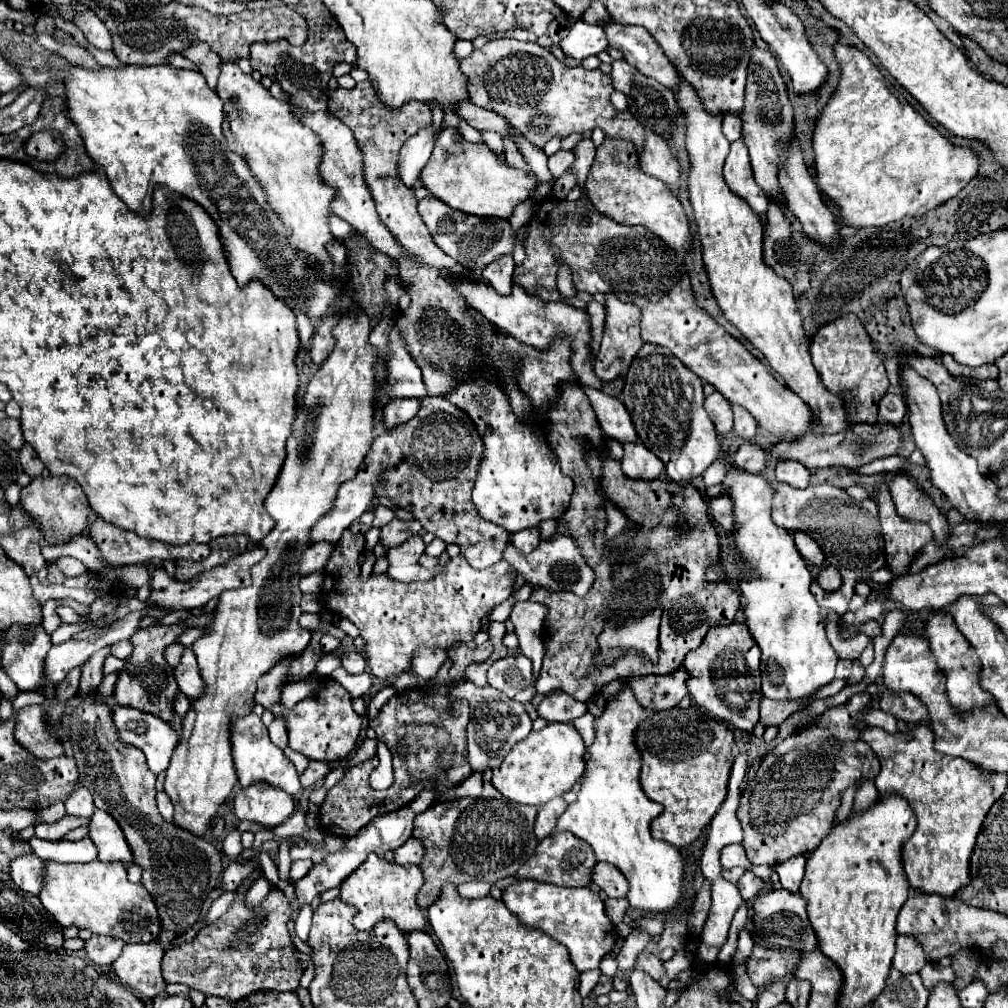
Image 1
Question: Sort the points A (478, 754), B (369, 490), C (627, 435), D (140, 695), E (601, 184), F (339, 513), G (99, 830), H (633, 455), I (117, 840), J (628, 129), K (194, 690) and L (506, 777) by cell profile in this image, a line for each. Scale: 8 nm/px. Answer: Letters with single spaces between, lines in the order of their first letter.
A
B F
C
D
E
G I
H
J
K
L

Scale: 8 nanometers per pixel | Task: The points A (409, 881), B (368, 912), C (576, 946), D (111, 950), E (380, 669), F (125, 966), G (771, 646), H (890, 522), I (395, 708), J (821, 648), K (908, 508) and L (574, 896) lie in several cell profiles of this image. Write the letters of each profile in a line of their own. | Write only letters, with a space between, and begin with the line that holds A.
A B
C L
D
E
F
G J
H
I
K

